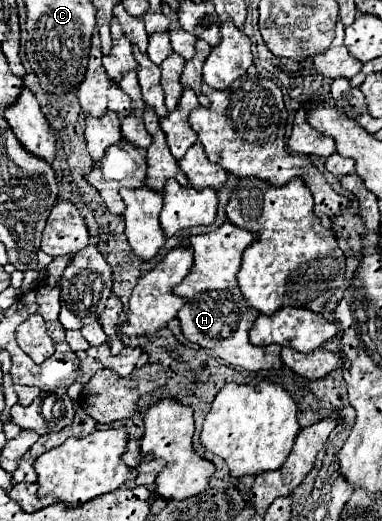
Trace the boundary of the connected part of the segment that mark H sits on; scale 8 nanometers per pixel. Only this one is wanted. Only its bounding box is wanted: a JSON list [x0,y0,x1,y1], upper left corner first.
[173,221,283,371]

